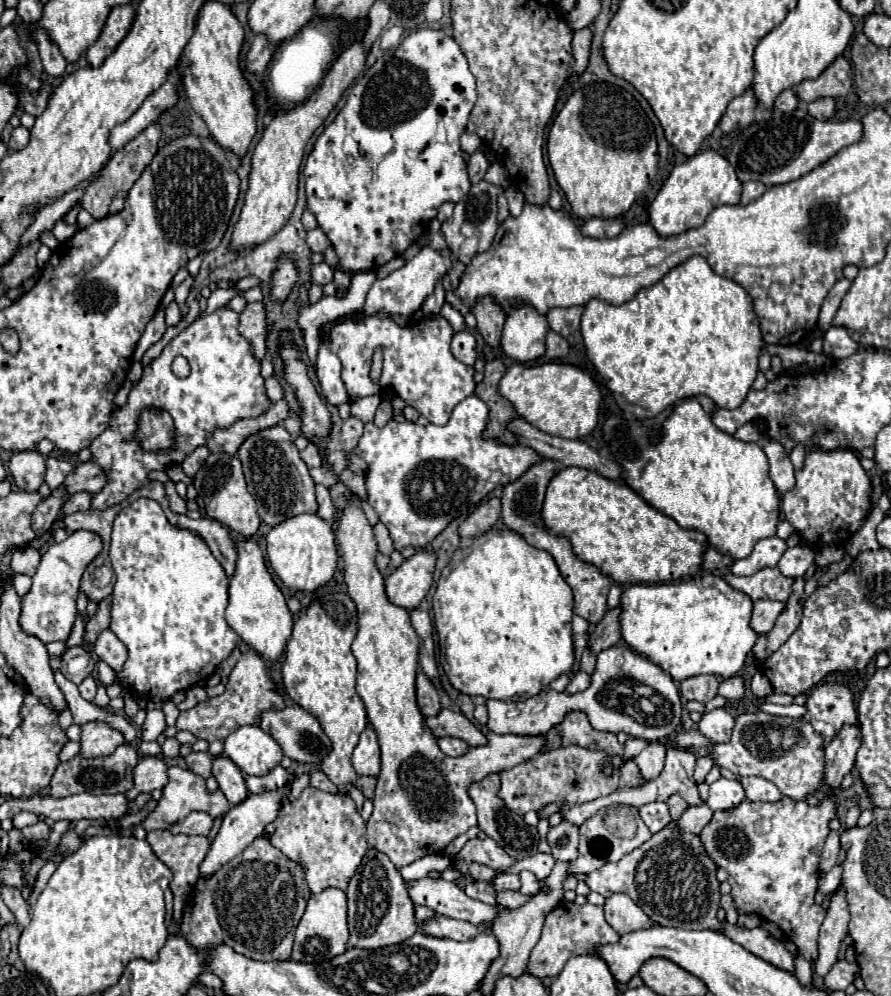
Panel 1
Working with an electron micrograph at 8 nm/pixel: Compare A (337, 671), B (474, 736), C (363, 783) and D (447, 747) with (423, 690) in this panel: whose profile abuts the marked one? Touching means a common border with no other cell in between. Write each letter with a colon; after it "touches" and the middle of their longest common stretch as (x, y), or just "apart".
A: apart
B: touches (434, 715)
C: apart
D: apart

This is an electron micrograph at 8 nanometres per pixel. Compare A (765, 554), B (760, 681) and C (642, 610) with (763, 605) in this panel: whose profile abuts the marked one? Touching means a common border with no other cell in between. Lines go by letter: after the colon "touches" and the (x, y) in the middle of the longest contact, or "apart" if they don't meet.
A: apart
B: apart
C: touches (750, 620)

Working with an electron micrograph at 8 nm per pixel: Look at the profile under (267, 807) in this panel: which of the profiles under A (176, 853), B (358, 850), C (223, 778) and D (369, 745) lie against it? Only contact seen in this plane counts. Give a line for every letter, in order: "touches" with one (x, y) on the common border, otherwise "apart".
A: touches (203, 860)
B: touches (277, 814)
C: touches (241, 801)
D: apart

